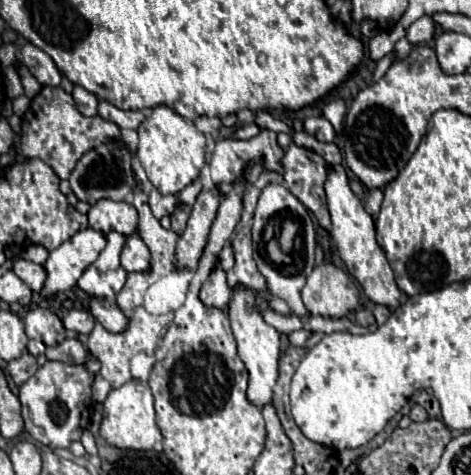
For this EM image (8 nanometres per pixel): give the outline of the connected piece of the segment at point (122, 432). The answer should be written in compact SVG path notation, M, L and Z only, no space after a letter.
M130 380L118 388L112 388L104 400L104 418L100 424L100 436L124 450L152 450L156 442L162 440L160 428L156 426L156 412L154 412L154 398L150 386L138 380Z

